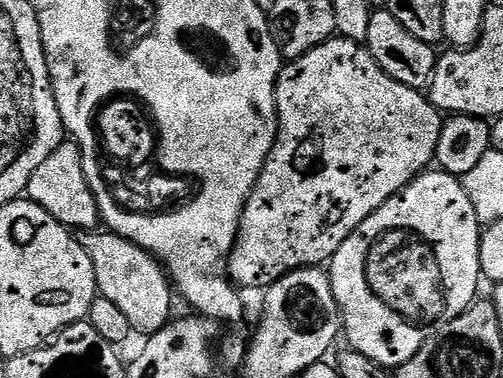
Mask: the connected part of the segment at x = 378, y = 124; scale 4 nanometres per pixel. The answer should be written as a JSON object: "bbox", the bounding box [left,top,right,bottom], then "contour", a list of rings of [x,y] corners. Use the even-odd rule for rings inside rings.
{"bbox":[228,38,444,289],"contour":[[[335,38],[325,40],[320,46],[308,50],[300,58],[289,61],[278,75],[278,82],[274,85],[274,101],[278,111],[278,137],[268,154],[266,164],[262,168],[260,178],[248,198],[238,223],[238,235],[234,238],[234,249],[230,252],[228,261],[228,275],[239,289],[269,286],[277,282],[280,277],[287,276],[298,268],[313,268],[325,265],[334,259],[336,250],[344,246],[344,242],[375,212],[384,206],[397,192],[403,192],[417,176],[421,176],[435,163],[440,142],[440,130],[444,123],[443,113],[439,112],[429,99],[419,89],[404,86],[404,82],[396,82],[372,58],[369,48],[357,40]]]}

